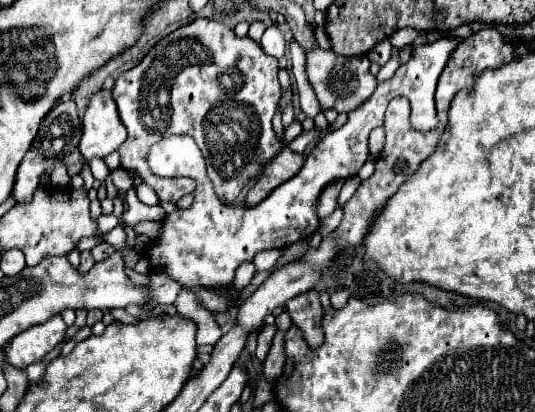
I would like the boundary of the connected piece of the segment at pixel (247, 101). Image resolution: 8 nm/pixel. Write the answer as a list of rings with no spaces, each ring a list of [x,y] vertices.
[[[197,17],[193,23],[169,33],[143,57],[137,67],[121,73],[115,81],[113,99],[117,103],[121,121],[129,131],[127,141],[121,145],[121,149],[117,149],[121,155],[121,167],[139,175],[157,193],[159,201],[177,203],[181,197],[185,197],[185,183],[189,183],[189,179],[157,177],[149,169],[147,153],[149,147],[157,141],[157,133],[187,133],[195,139],[205,157],[207,177],[211,179],[217,197],[225,203],[233,203],[247,181],[257,175],[261,165],[265,165],[277,155],[277,151],[281,151],[281,141],[275,137],[271,123],[281,99],[277,71],[277,59],[267,55],[257,41],[249,37],[237,37],[231,27],[219,21]]]

